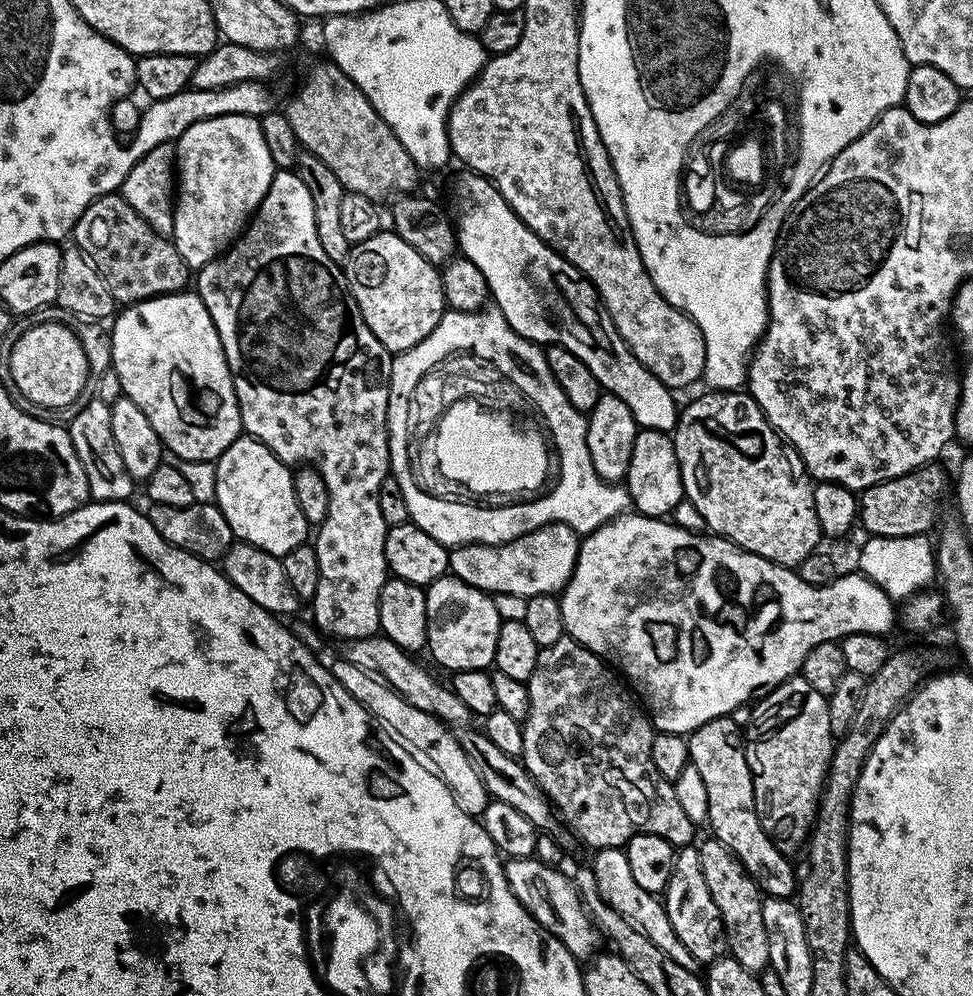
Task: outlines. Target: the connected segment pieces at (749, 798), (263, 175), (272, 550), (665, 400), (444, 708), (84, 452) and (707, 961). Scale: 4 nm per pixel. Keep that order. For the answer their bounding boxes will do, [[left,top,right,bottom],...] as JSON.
[[687,716,796,897],[170,114,278,270],[214,435,310,558],[447,170,679,433],[339,634,470,726],[66,398,134,502],[662,846,728,966]]

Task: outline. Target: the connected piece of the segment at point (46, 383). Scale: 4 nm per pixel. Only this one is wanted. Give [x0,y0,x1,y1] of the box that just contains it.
[8,324,111,408]

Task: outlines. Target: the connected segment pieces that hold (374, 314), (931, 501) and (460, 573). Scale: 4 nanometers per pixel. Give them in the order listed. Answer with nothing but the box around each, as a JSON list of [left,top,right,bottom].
[[346,230,446,353],[858,462,948,542],[448,524,581,596]]

